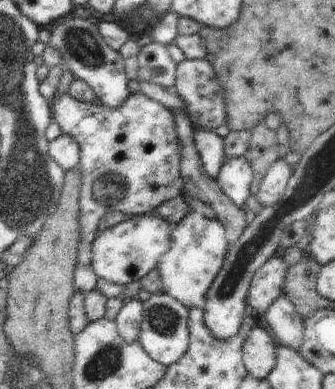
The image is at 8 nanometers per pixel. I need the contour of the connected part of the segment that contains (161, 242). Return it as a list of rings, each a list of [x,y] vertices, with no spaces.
[[[153,214],[128,216],[126,220],[94,240],[92,267],[99,278],[113,284],[131,284],[141,279],[157,267],[161,257],[170,249],[176,224]]]

